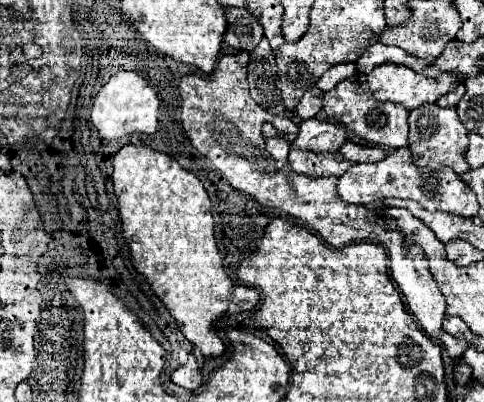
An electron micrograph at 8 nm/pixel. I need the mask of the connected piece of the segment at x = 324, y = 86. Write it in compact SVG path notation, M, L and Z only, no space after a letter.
M337 64L337 66L331 66L319 80L317 80L317 88L323 90L323 92L329 92L331 88L335 88L337 82L341 82L343 78L347 78L349 74L355 74L357 68L355 64Z

